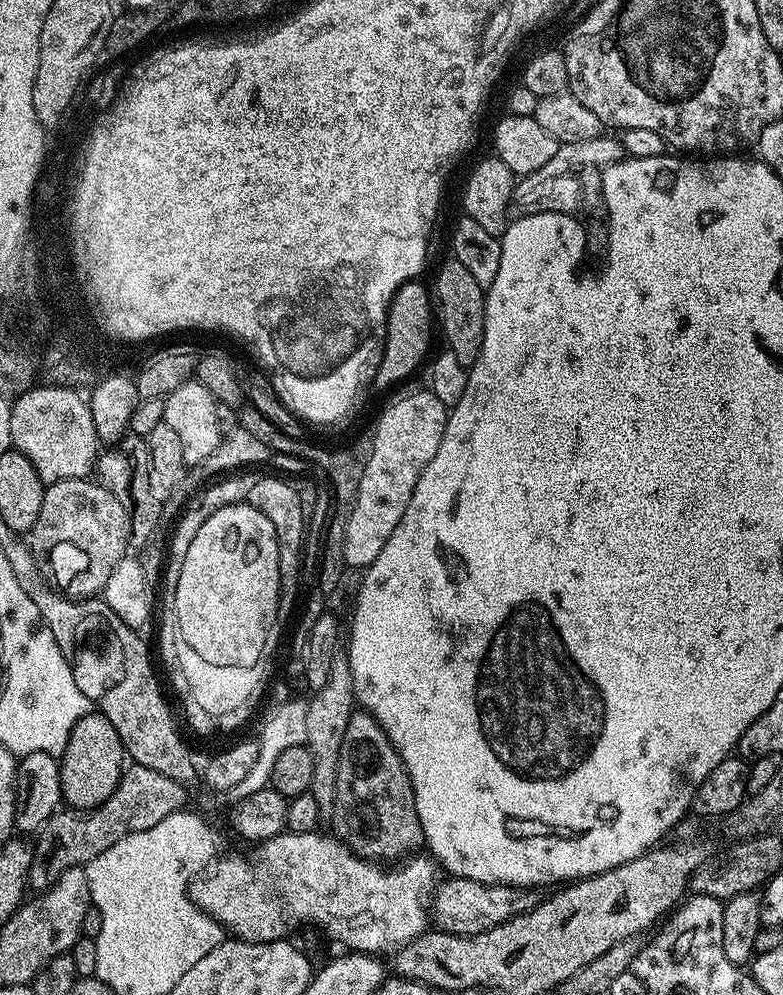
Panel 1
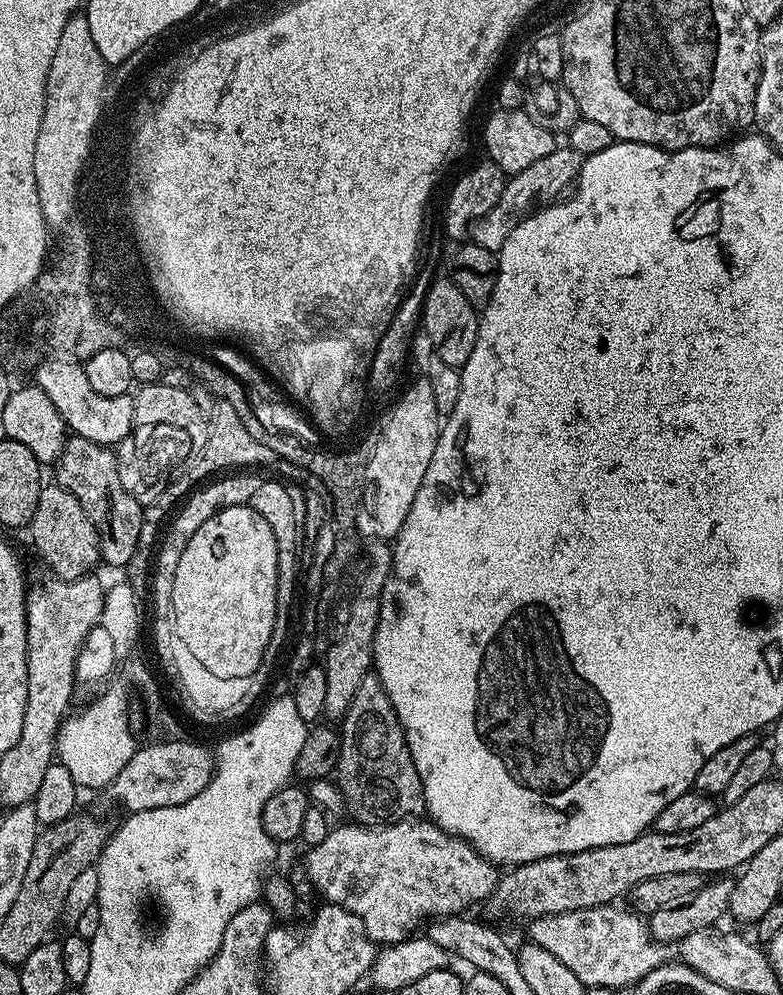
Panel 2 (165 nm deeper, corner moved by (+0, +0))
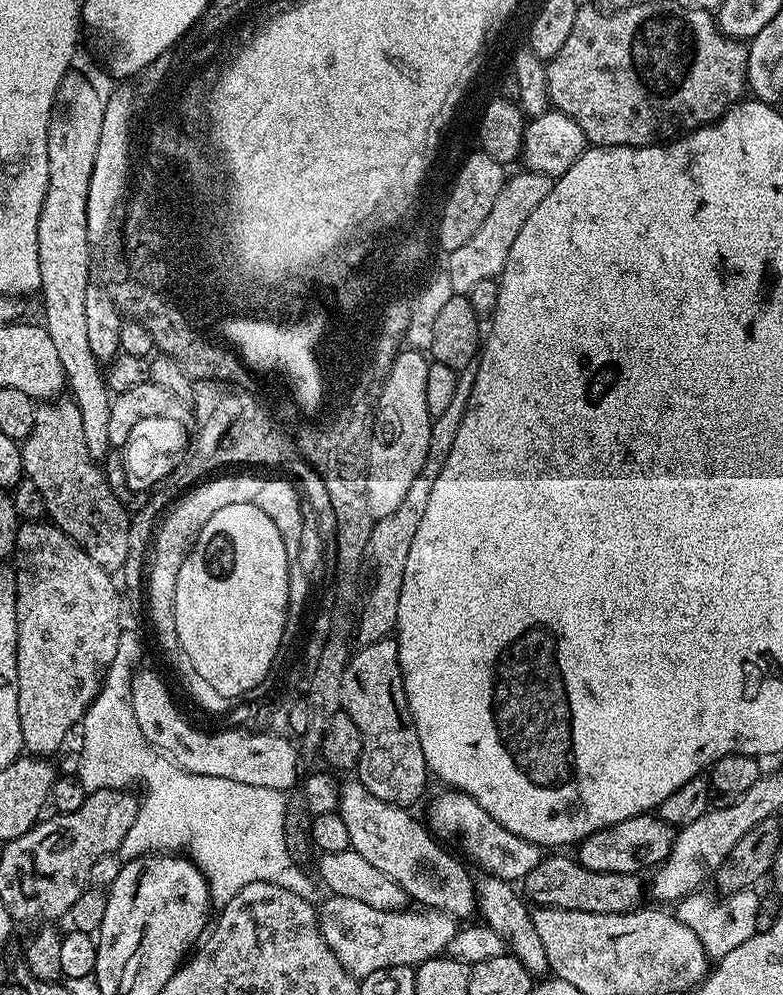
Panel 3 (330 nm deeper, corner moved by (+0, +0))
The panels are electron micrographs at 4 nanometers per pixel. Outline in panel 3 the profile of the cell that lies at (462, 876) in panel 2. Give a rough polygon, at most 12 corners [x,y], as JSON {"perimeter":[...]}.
{"perimeter":[[465,792],[429,806],[431,831],[460,832],[481,873],[522,882],[539,844],[494,822]]}

